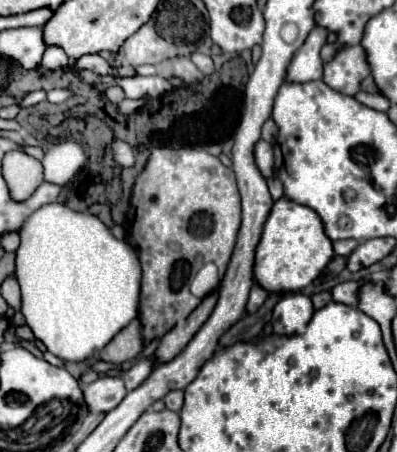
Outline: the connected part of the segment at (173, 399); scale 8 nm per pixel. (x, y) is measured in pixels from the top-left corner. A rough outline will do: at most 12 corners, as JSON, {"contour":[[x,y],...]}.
{"contour":[[173,390],[163,398],[169,410],[179,412],[183,390]]}

